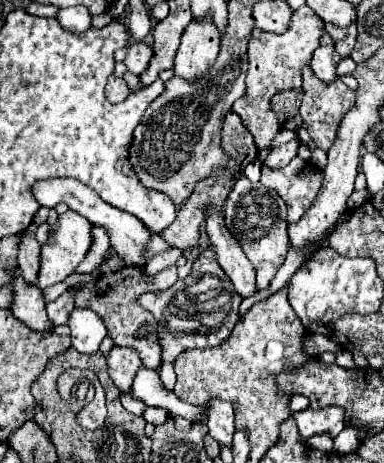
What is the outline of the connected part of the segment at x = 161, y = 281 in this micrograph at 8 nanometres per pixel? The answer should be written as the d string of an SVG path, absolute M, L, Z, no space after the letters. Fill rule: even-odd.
M176 265L162 269L156 275L148 275L144 267L124 267L120 271L116 271L114 275L102 275L98 281L86 285L82 291L76 291L76 307L86 307L92 309L94 313L98 313L102 317L102 321L108 327L110 337L114 339L116 345L124 345L124 347L134 347L140 353L142 363L148 369L158 369L162 365L160 359L160 343L158 343L158 333L156 333L156 319L152 315L148 315L146 309L138 307L138 297L146 291L160 291L160 289L168 289L170 285L174 285L176 281Z

